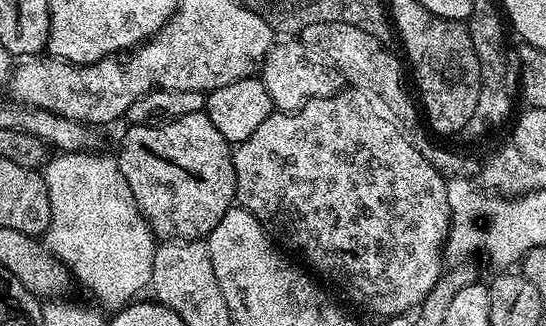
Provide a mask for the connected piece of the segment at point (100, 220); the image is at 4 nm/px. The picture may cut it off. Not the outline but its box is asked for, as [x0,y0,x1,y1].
[43,151,155,306]

